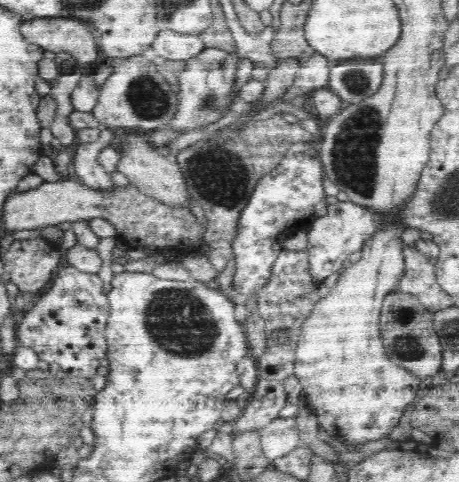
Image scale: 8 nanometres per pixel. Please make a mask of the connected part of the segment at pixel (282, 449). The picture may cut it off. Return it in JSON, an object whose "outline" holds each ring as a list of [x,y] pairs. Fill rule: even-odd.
{"outline":[[[295,417],[275,418],[257,430],[262,452],[271,461],[287,455],[306,441],[301,437]]]}

